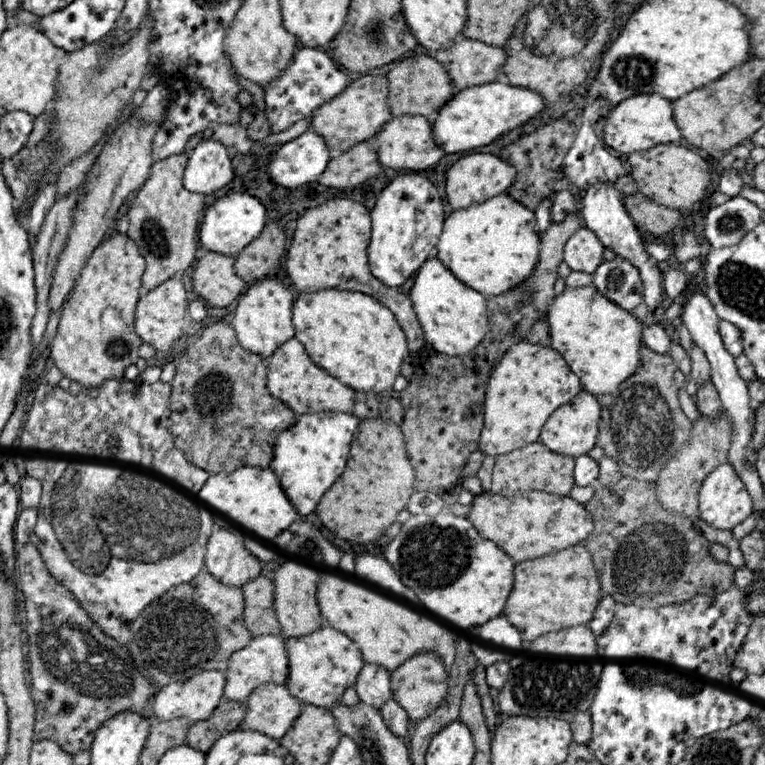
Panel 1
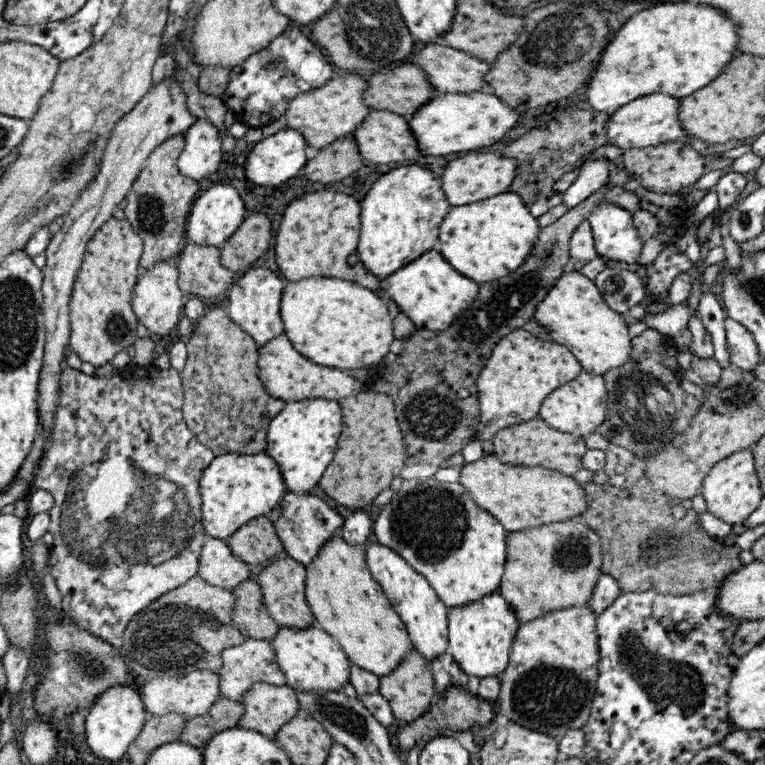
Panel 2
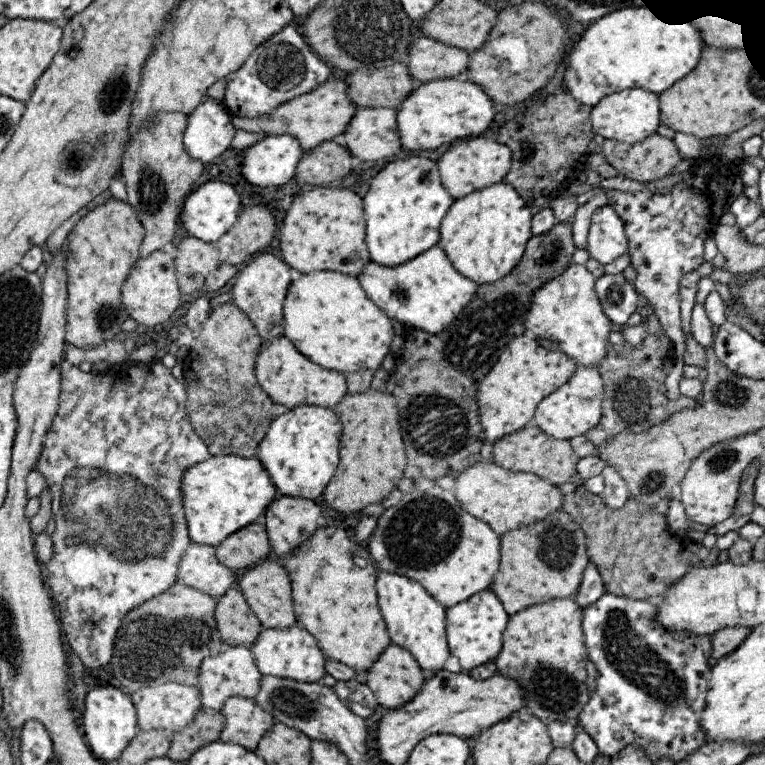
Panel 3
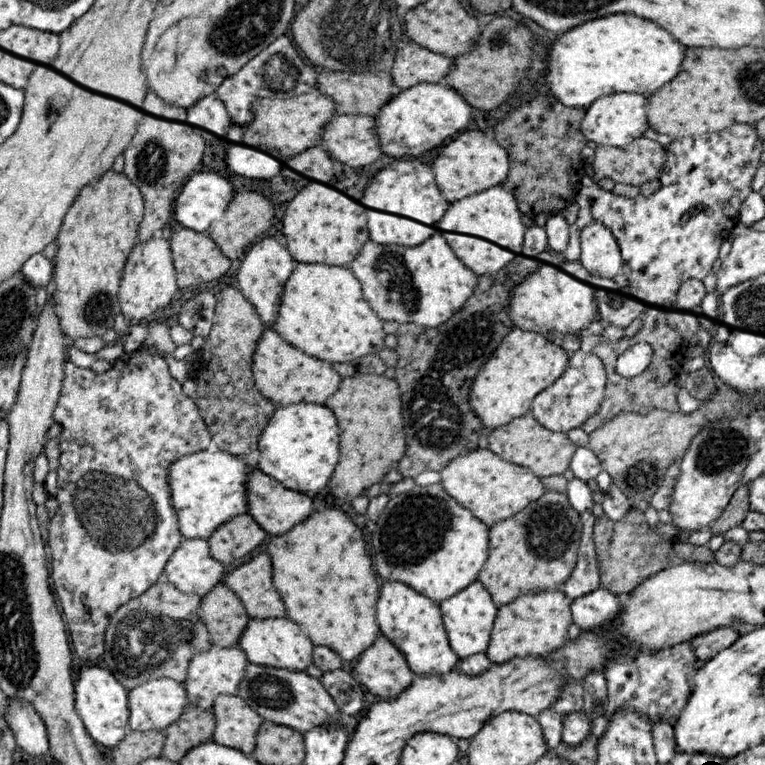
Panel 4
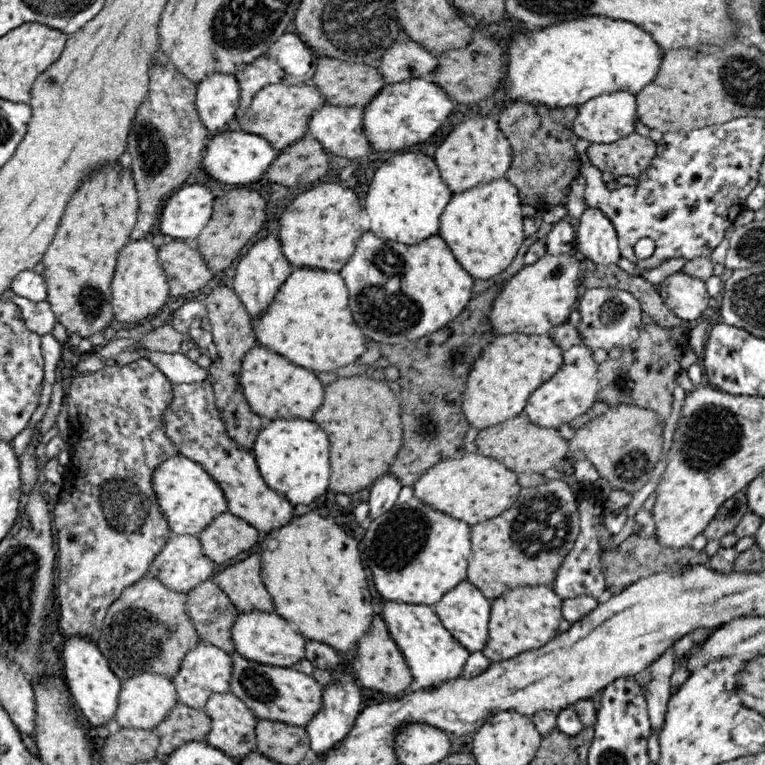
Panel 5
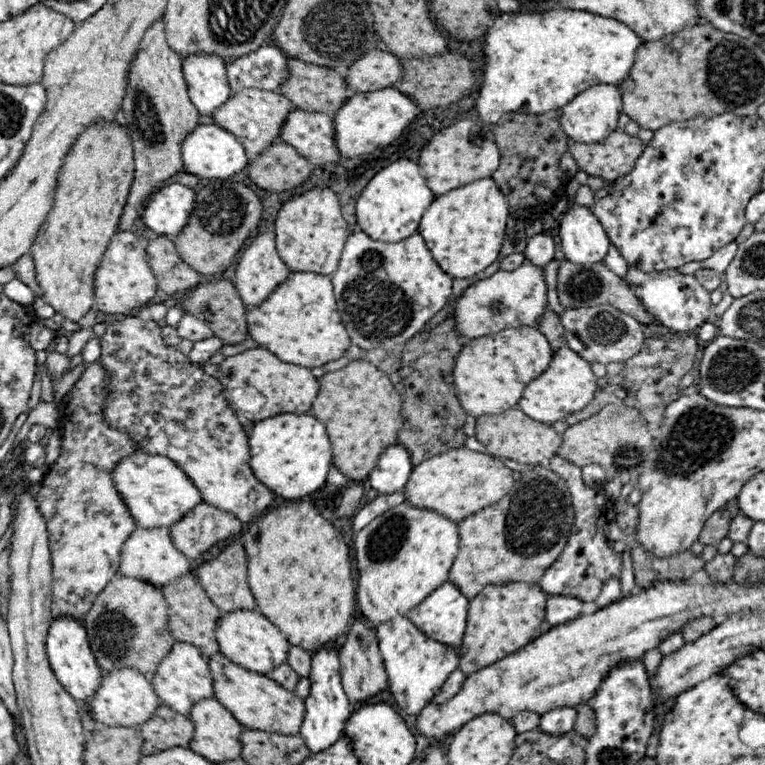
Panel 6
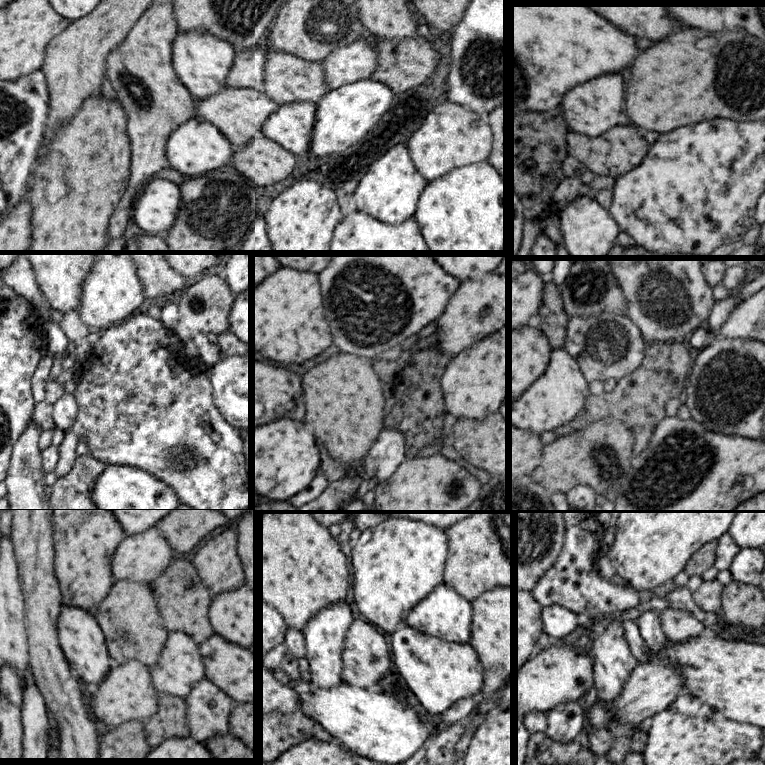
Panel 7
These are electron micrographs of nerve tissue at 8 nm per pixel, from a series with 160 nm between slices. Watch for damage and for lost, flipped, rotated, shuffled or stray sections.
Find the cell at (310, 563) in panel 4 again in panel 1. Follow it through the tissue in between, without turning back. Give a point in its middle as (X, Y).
(354, 593)

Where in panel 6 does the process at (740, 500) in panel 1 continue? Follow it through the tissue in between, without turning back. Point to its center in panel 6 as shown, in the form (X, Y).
(707, 448)

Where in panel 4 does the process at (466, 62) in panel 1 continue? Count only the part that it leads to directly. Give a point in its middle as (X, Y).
(411, 65)

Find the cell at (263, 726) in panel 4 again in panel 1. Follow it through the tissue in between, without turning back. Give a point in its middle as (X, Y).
(313, 736)

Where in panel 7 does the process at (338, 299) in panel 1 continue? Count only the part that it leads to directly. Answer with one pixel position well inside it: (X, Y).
(282, 316)

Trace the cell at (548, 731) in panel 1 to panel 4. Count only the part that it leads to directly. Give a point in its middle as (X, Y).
(510, 742)

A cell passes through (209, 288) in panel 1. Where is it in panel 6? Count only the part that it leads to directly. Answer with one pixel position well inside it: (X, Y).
(173, 275)

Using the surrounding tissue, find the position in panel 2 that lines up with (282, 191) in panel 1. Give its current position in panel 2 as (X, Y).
(275, 185)

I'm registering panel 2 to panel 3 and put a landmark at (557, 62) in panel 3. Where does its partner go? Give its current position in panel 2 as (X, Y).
(565, 73)

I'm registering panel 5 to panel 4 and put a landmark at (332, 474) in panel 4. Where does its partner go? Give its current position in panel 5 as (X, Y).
(327, 486)

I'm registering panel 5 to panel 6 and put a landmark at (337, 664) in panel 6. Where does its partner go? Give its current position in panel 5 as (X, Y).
(344, 651)

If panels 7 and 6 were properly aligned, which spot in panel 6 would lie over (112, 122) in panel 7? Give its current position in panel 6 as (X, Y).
(117, 123)

